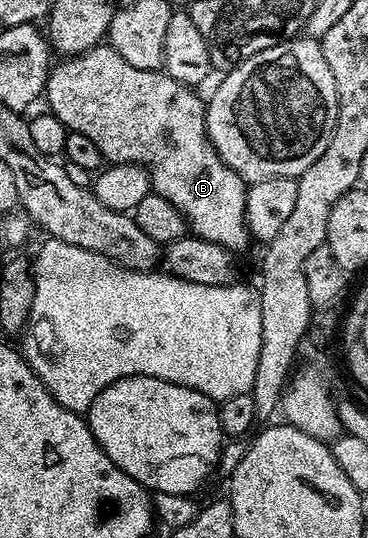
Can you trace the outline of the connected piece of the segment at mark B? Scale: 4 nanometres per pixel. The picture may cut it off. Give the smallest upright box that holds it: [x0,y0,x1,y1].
[46,45,250,253]

